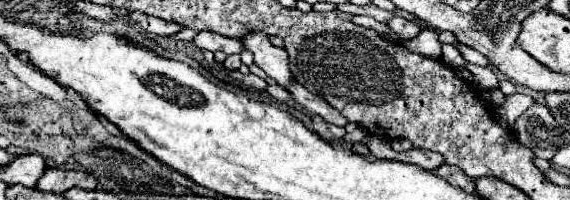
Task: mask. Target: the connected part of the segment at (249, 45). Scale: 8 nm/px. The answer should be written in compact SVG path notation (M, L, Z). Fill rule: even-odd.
M261 32L245 34L241 38L241 42L253 54L255 64L269 78L273 78L283 88L291 82L291 72L289 72L289 66L287 66L287 52L285 52L285 48L275 48L269 42L269 36L261 34Z

